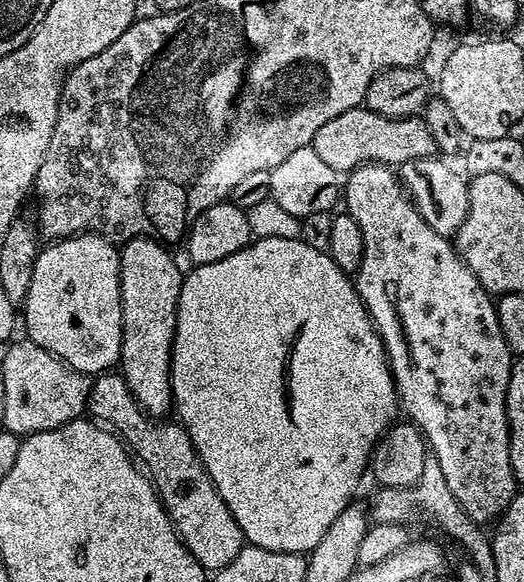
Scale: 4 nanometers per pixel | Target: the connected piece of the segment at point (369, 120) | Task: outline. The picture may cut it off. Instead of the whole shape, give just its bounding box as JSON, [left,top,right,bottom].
[310,107,437,175]

